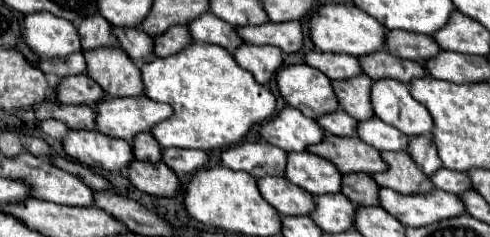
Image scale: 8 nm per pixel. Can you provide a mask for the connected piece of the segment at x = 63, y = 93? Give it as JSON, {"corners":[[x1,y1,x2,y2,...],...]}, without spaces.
{"corners":[[73,75,73,77,63,77,59,85,55,87,57,99,67,105,89,105,95,107,97,101,103,99,103,91,91,77,87,75]]}

